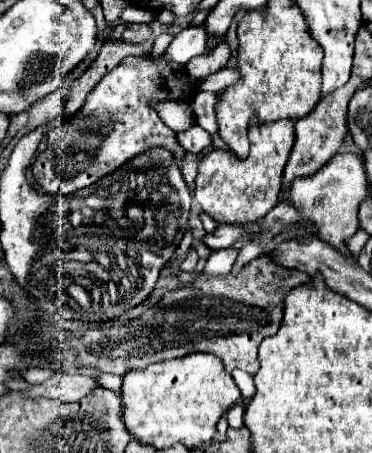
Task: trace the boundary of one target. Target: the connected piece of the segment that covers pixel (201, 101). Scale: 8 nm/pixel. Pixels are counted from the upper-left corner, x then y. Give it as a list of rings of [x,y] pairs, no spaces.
[[[199,92],[191,100],[191,108],[195,114],[195,122],[203,128],[209,130],[209,134],[217,134],[217,114],[215,106],[219,102],[219,92]]]

